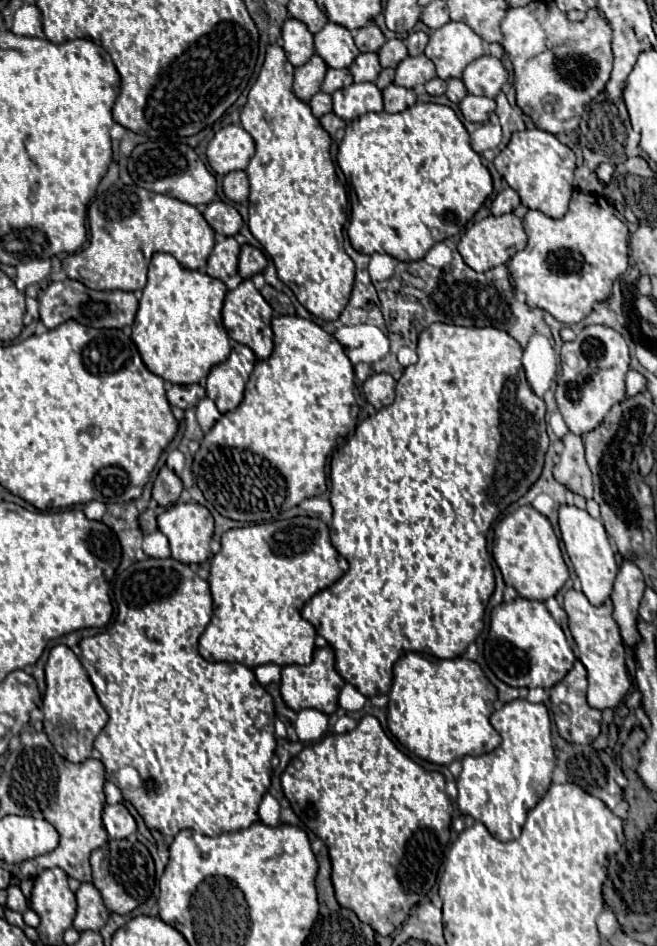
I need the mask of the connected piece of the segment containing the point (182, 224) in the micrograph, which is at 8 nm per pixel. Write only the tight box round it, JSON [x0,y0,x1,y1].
[62,183,214,291]

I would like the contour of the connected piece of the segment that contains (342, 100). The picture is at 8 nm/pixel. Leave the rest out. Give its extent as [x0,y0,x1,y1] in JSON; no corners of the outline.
[332,83,384,121]

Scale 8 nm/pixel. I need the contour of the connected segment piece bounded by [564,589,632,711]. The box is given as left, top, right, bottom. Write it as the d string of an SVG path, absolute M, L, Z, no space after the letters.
M570 589L564 595L564 611L568 613L568 629L578 645L578 659L588 671L588 705L600 711L614 709L628 695L632 681L624 663L624 641L618 623L612 617L612 603L606 601L604 605L594 607L582 591Z

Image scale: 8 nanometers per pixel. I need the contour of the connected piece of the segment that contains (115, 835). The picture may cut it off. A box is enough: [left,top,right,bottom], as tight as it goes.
[102,803,136,839]

